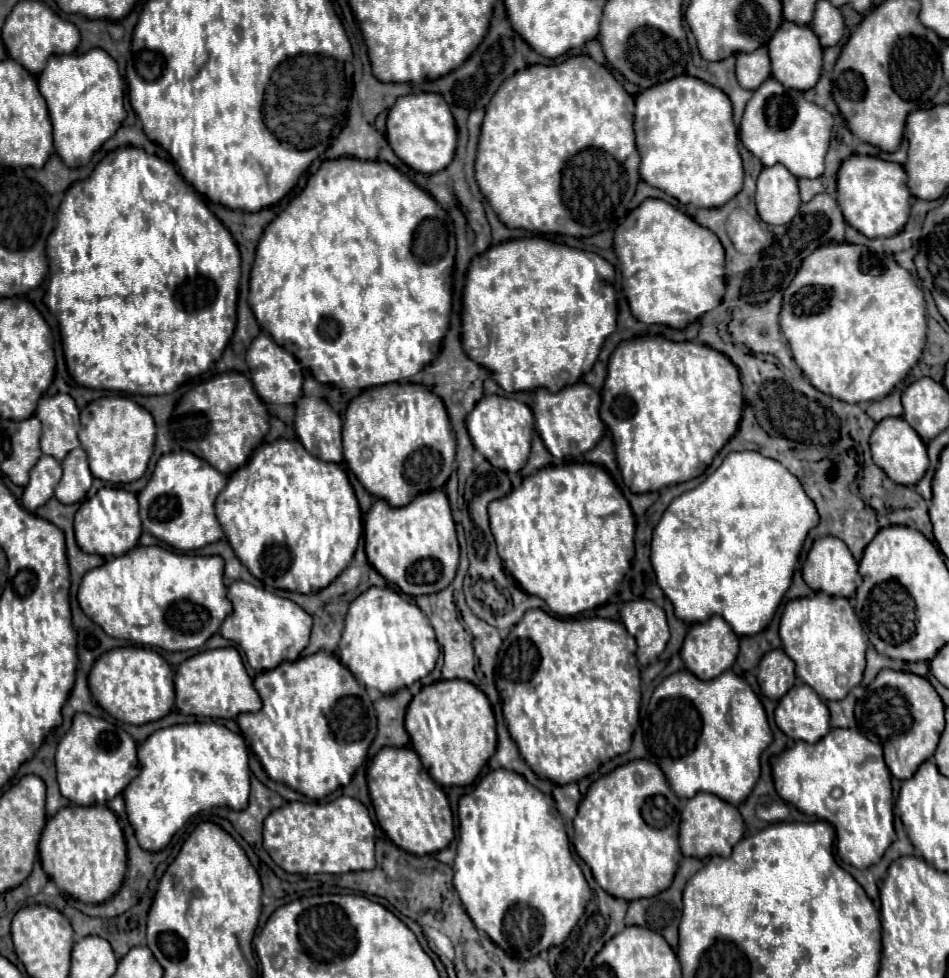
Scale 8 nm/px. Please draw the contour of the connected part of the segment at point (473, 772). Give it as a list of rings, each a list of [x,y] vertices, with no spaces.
[[[436,681],[408,705],[406,729],[424,769],[442,785],[470,785],[496,751],[496,719],[488,697],[470,681]]]

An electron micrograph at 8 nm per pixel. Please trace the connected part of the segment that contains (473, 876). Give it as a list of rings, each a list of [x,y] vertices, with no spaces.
[[[496,769],[488,773],[472,793],[460,799],[458,821],[460,849],[456,853],[458,859],[454,861],[454,887],[478,931],[484,931],[498,947],[512,955],[512,947],[502,935],[502,925],[506,911],[514,905],[520,905],[520,909],[534,909],[542,915],[542,935],[532,947],[532,955],[540,955],[550,947],[562,945],[574,925],[584,915],[584,909],[590,901],[590,889],[580,867],[572,859],[564,821],[556,811],[554,799],[524,781],[524,777],[520,777],[518,773],[512,773],[508,769]]]

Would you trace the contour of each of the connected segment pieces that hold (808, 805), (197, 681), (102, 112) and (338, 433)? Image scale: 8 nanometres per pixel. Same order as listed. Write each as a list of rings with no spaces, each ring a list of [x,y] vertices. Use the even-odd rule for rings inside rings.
[[[832,729],[816,745],[796,741],[794,747],[784,749],[778,757],[774,757],[772,775],[776,791],[784,801],[796,805],[808,815],[822,817],[830,825],[834,825],[838,835],[838,853],[844,863],[854,865],[858,869],[870,867],[880,861],[884,851],[896,839],[892,825],[892,775],[884,763],[884,753],[880,745],[872,745],[872,741],[868,741],[862,733],[854,729]]]
[[[236,647],[210,649],[186,659],[176,673],[176,707],[184,715],[210,719],[236,719],[240,713],[258,711],[262,701],[248,677]]]
[[[102,49],[72,55],[52,55],[46,69],[38,75],[38,87],[48,103],[54,149],[72,169],[86,165],[126,119],[124,81],[118,73],[116,61]]]
[[[302,397],[296,403],[296,435],[316,457],[342,463],[342,419],[318,397]]]

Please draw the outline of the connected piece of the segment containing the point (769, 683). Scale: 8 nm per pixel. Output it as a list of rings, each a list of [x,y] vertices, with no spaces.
[[[774,649],[762,657],[758,665],[758,685],[766,697],[784,697],[784,693],[788,693],[788,689],[794,685],[794,679],[792,659],[782,649]]]

